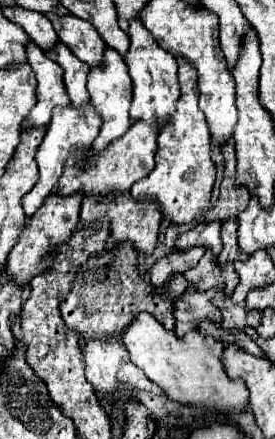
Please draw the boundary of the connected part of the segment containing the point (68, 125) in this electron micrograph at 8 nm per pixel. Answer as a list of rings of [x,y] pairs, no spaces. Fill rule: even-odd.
[[[65,108],[65,112],[53,112],[53,120],[49,122],[47,134],[45,134],[45,138],[43,138],[43,142],[35,154],[35,160],[39,166],[39,180],[31,188],[31,192],[27,192],[21,200],[27,218],[31,218],[43,206],[47,196],[55,194],[57,180],[63,174],[67,158],[77,150],[89,152],[93,140],[99,136],[99,128],[101,128],[101,120],[97,120],[97,114],[93,112],[93,108],[85,108],[85,116],[81,116],[81,112],[73,112],[73,108]]]

